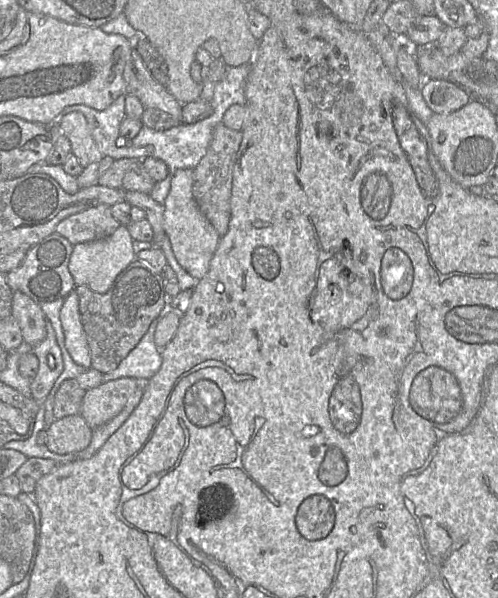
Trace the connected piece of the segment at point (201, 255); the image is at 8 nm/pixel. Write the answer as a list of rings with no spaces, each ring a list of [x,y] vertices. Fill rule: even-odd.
[[[178,169],[172,176],[170,190],[163,203],[163,229],[181,267],[197,280],[208,272],[210,261],[221,236],[199,209],[193,196],[193,170]]]

